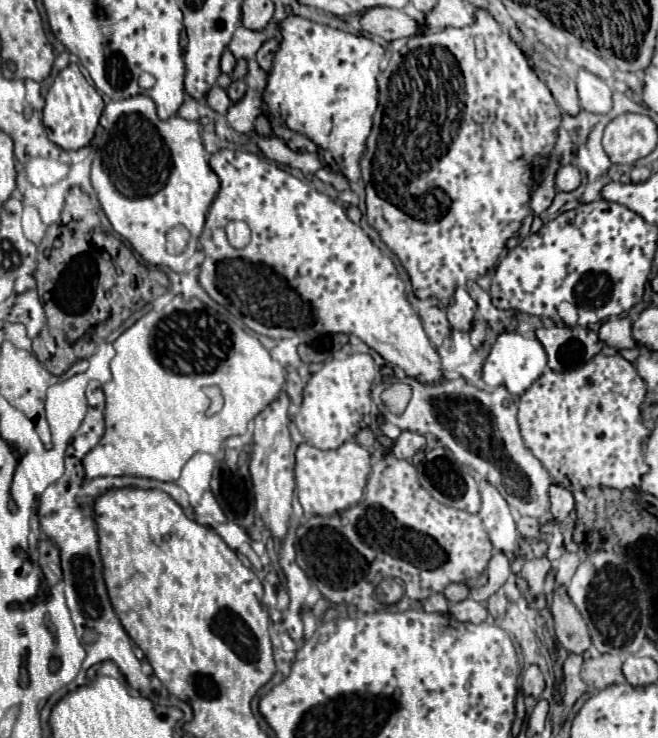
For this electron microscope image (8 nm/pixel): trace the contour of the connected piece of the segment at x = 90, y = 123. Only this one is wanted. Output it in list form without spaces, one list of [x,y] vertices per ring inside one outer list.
[[[69,64],[61,70],[45,96],[43,106],[43,124],[51,142],[55,142],[63,150],[79,150],[87,146],[93,138],[93,132],[99,124],[103,112],[103,98],[101,94],[85,80],[81,70],[75,64]]]

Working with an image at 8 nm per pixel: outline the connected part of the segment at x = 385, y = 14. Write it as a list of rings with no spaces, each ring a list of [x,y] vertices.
[[[373,6],[365,10],[359,16],[359,24],[363,32],[375,38],[381,38],[385,42],[411,36],[421,28],[417,18],[411,18],[395,8],[385,8],[385,6]]]

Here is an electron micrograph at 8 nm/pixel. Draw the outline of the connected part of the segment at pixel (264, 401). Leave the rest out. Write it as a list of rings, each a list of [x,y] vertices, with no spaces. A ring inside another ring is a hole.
[[[175,296],[163,310],[151,310],[147,312],[145,316],[141,316],[131,328],[127,328],[115,342],[113,342],[113,348],[117,350],[115,358],[111,360],[111,372],[113,372],[113,378],[111,382],[107,382],[103,386],[105,390],[105,398],[107,398],[107,406],[105,406],[105,434],[103,438],[99,440],[99,444],[89,450],[83,458],[83,468],[85,468],[85,474],[87,478],[99,478],[99,476],[143,476],[143,478],[153,478],[153,480],[161,480],[161,482],[175,482],[185,466],[185,462],[197,454],[197,452],[207,452],[207,454],[217,454],[223,440],[227,440],[229,436],[237,436],[237,434],[245,434],[245,428],[249,424],[249,420],[253,420],[267,404],[271,404],[279,392],[283,390],[285,386],[285,370],[281,368],[281,364],[277,360],[273,360],[269,356],[269,352],[261,346],[261,342],[247,334],[241,326],[235,324],[235,320],[231,320],[229,316],[225,314],[219,314],[217,310],[205,306],[201,300],[193,298],[193,300],[183,300],[183,296]],[[203,386],[219,386],[223,390],[223,396],[225,396],[225,406],[221,412],[213,414],[213,416],[207,416],[207,396],[203,392]]]

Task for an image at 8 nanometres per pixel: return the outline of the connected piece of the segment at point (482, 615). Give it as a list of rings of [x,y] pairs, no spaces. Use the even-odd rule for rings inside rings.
[[[467,598],[463,602],[451,604],[449,606],[449,614],[453,618],[457,618],[459,622],[473,622],[473,624],[481,624],[483,620],[487,620],[487,610],[485,606],[481,606],[479,602]]]

